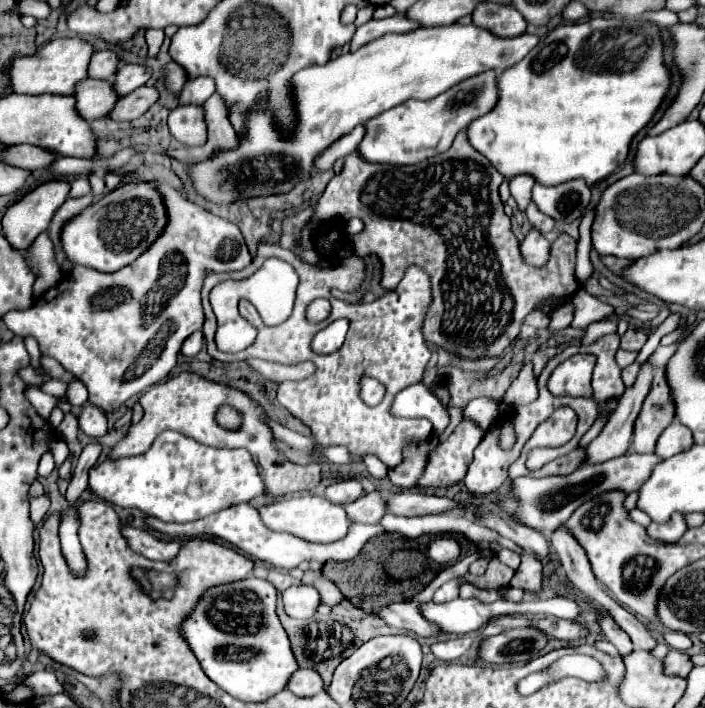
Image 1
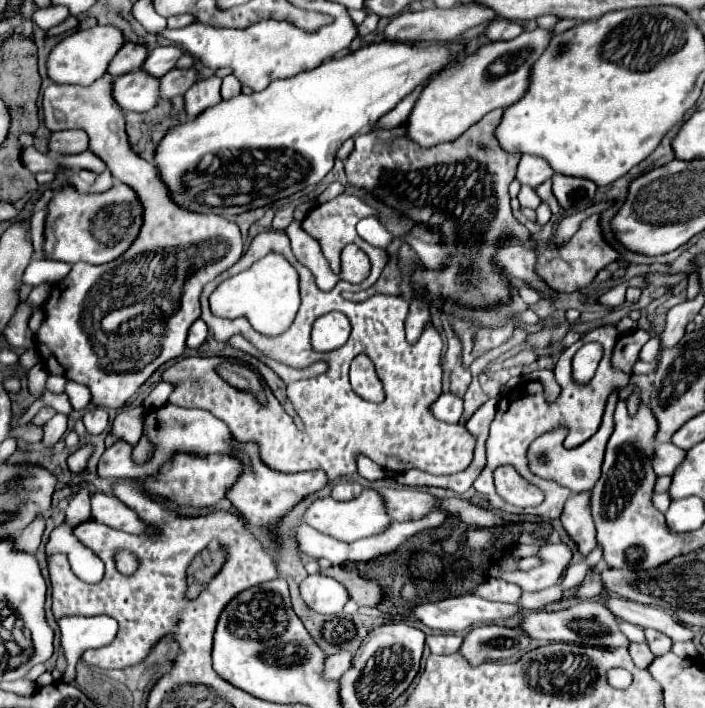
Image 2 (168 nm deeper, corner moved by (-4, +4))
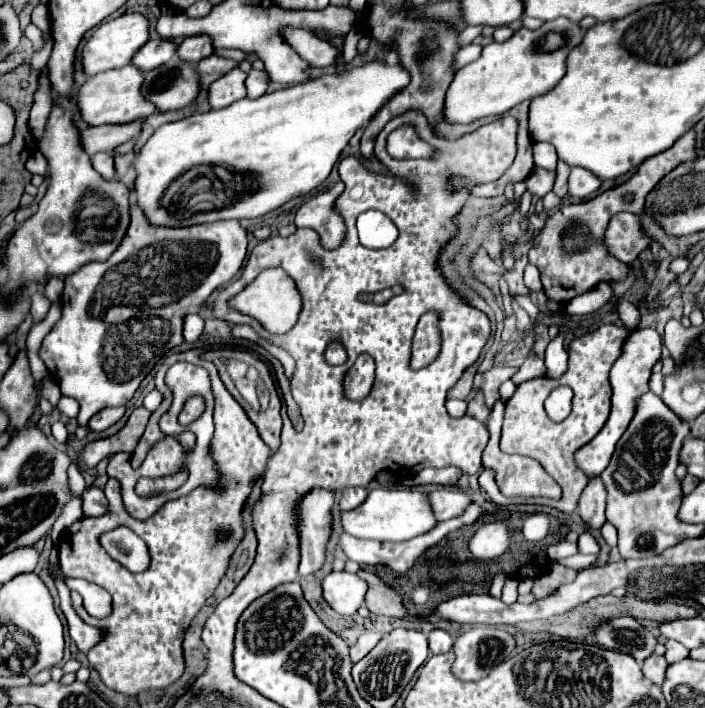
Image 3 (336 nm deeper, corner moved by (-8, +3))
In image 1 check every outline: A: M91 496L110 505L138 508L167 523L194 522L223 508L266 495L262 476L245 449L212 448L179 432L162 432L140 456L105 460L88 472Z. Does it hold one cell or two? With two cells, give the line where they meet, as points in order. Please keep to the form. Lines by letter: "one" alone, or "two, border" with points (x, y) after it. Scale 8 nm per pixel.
A: one

